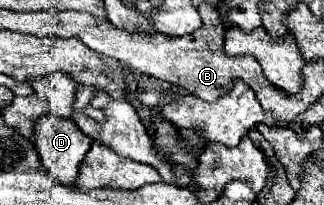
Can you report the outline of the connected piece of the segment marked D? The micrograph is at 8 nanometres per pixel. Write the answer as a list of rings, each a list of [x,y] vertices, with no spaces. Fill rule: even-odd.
[[[44,115],[38,125],[36,125],[36,133],[34,133],[34,145],[36,151],[40,153],[42,163],[46,165],[46,169],[64,185],[64,187],[74,187],[76,177],[78,177],[78,169],[80,163],[84,161],[92,141],[90,137],[86,137],[76,125],[74,121],[62,121],[54,115]]]

